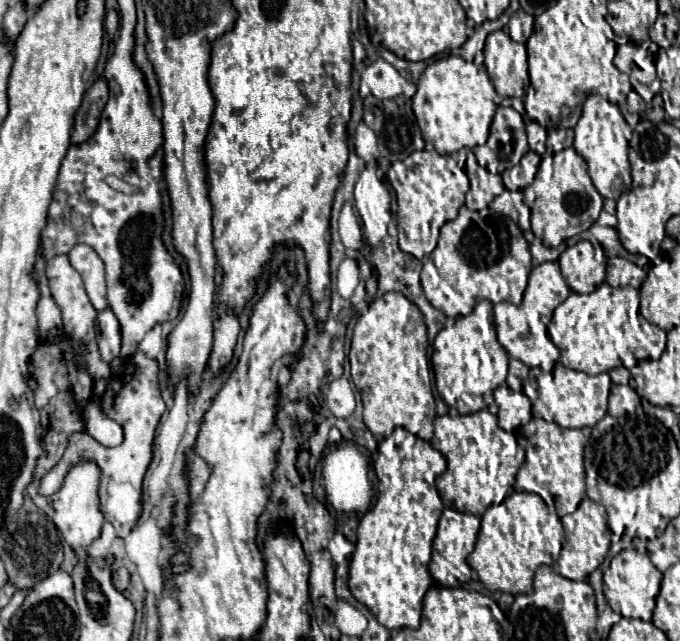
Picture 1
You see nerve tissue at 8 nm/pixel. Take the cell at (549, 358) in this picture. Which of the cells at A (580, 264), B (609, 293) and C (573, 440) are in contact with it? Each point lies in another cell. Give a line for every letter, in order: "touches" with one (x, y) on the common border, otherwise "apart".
A: touches (563, 277)
B: touches (549, 323)
C: apart

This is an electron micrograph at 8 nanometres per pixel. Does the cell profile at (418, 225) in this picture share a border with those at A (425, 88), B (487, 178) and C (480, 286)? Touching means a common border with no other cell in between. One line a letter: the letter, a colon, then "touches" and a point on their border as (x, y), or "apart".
A: touches (439, 152)
B: touches (468, 182)
C: touches (442, 226)

